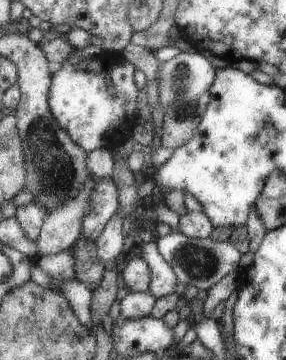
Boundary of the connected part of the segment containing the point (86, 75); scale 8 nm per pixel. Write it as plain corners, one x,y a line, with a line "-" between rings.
98,57
77,64
66,62
55,72
50,89
52,115
87,153
100,148
118,148
132,136
139,103
134,71
136,67
130,62
106,63

